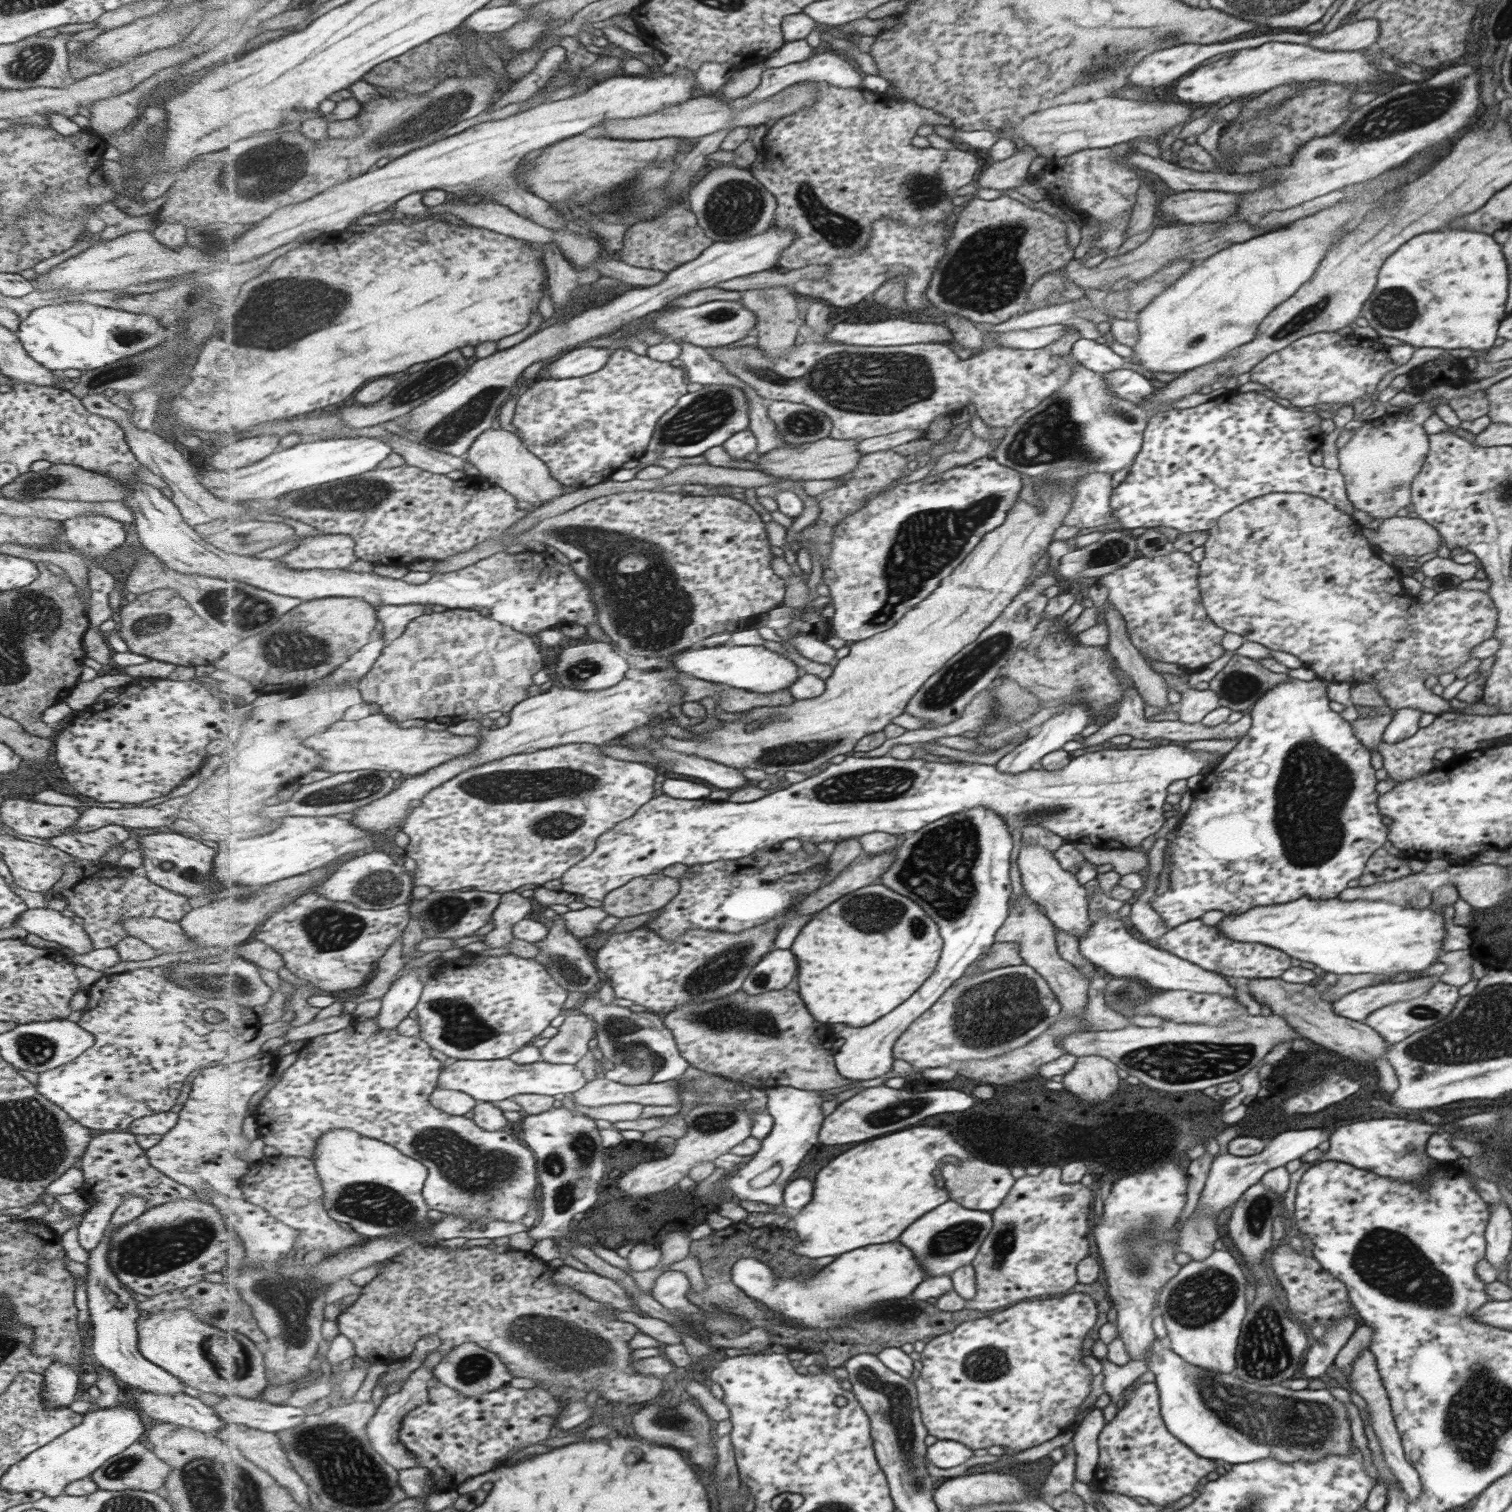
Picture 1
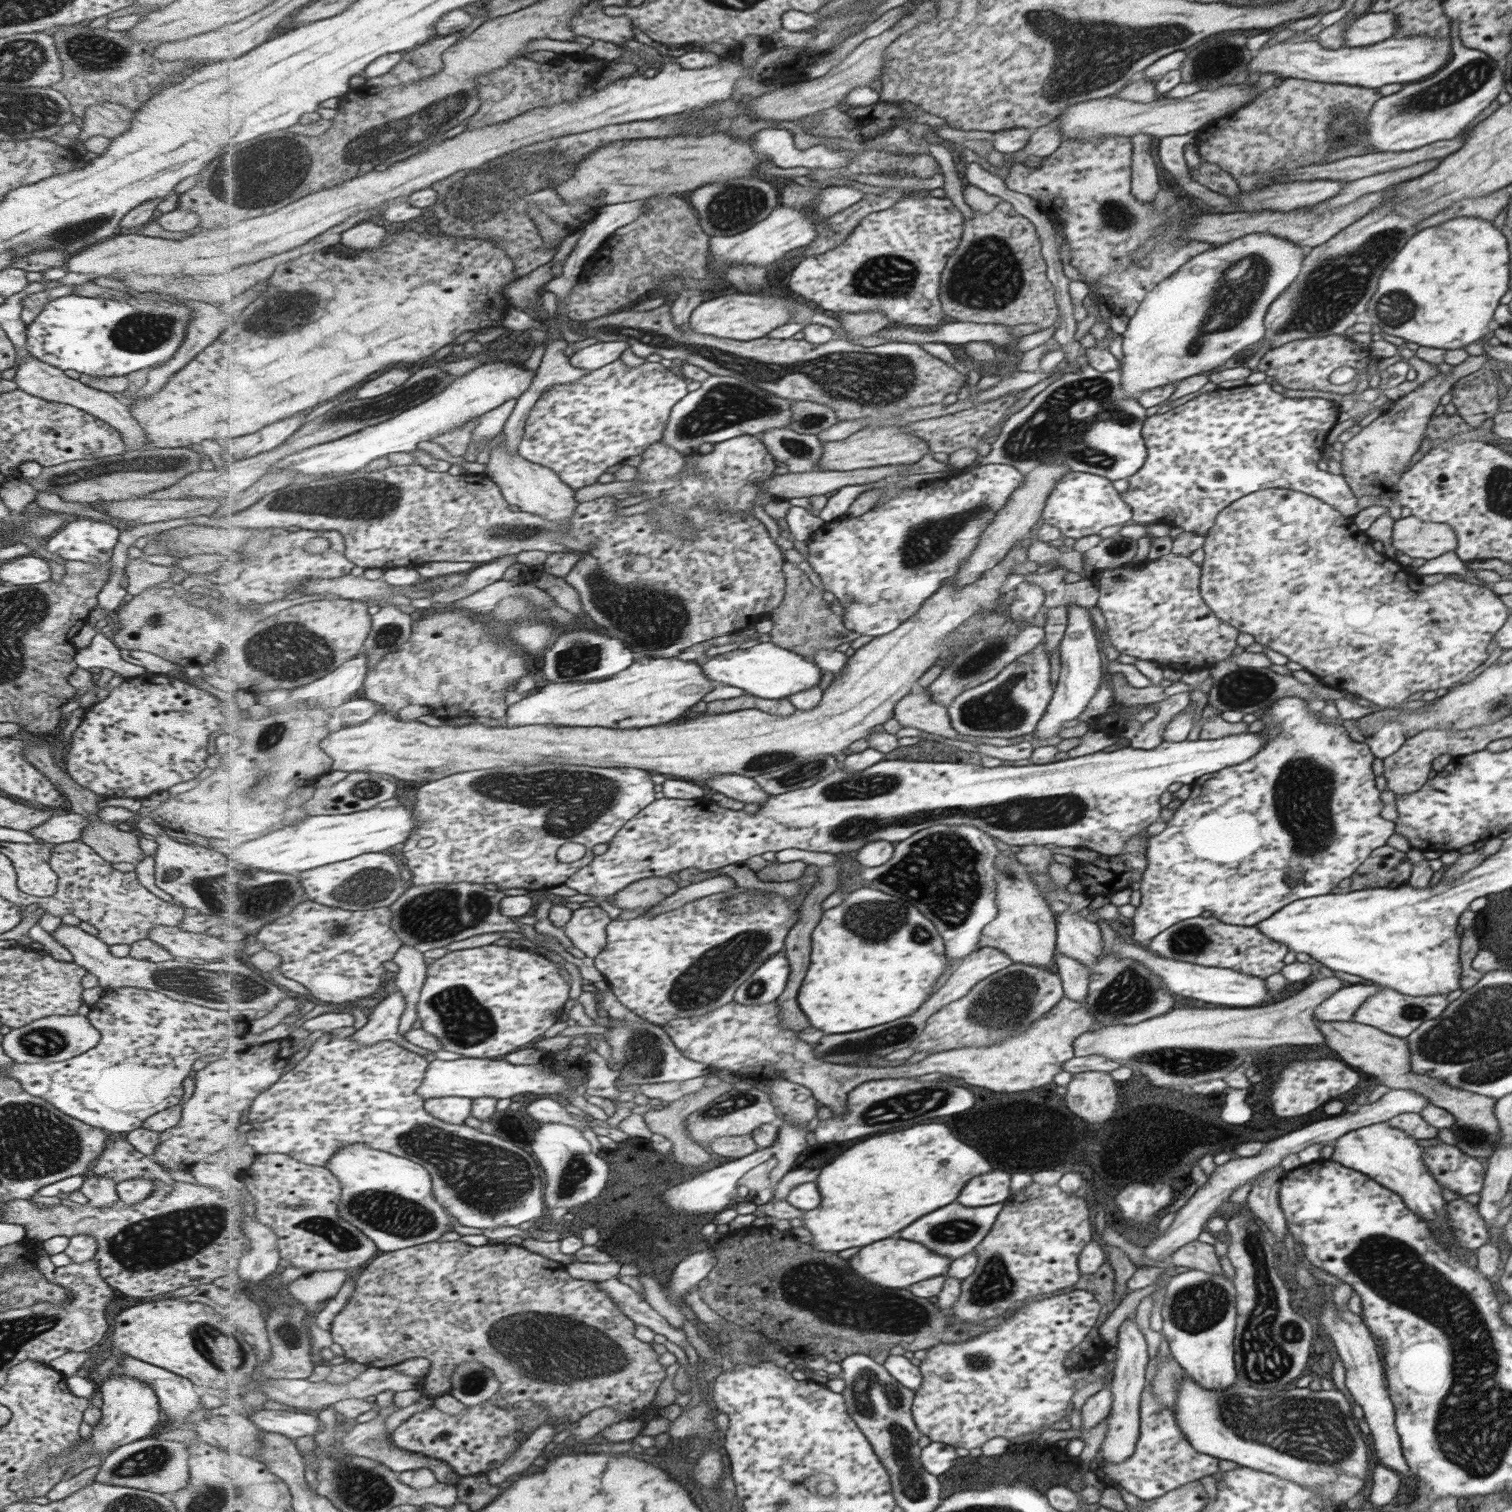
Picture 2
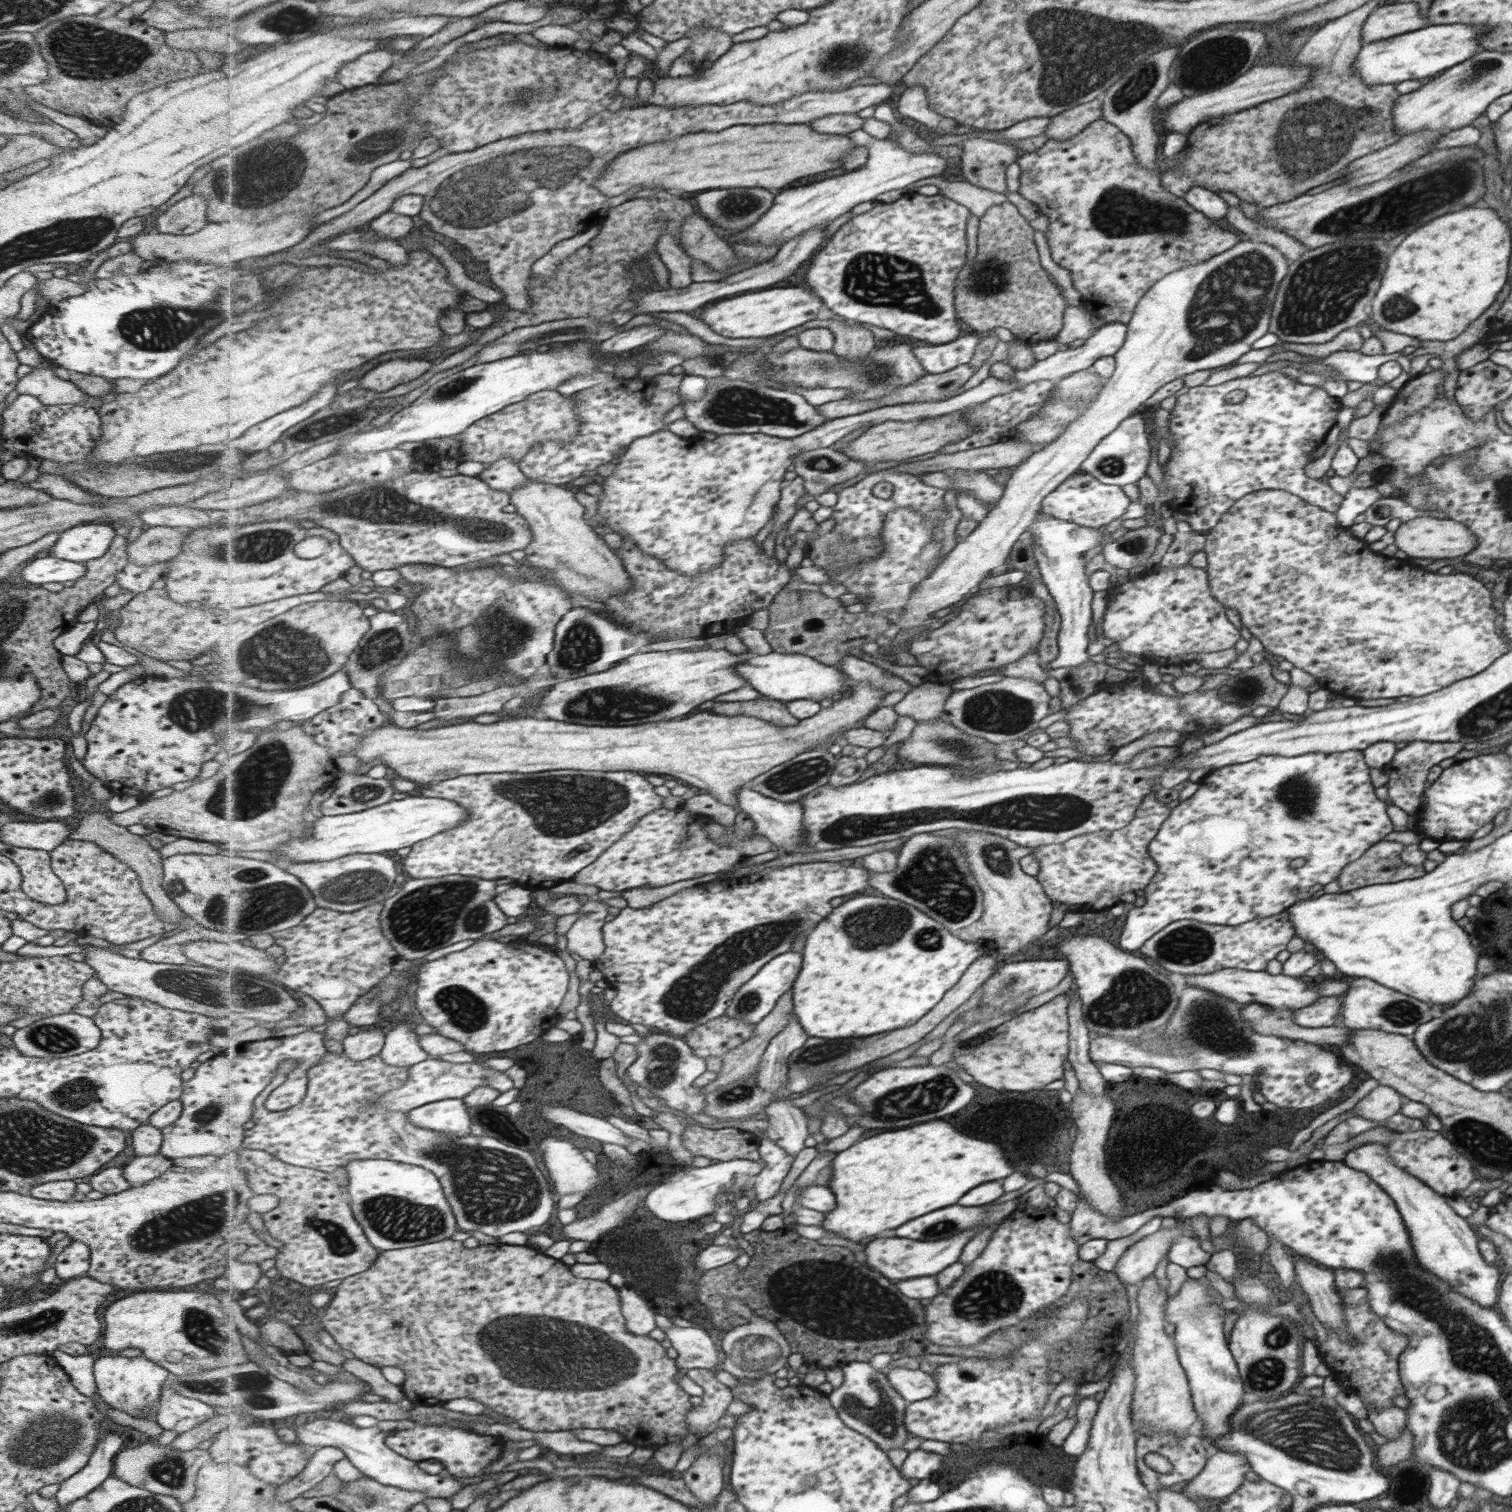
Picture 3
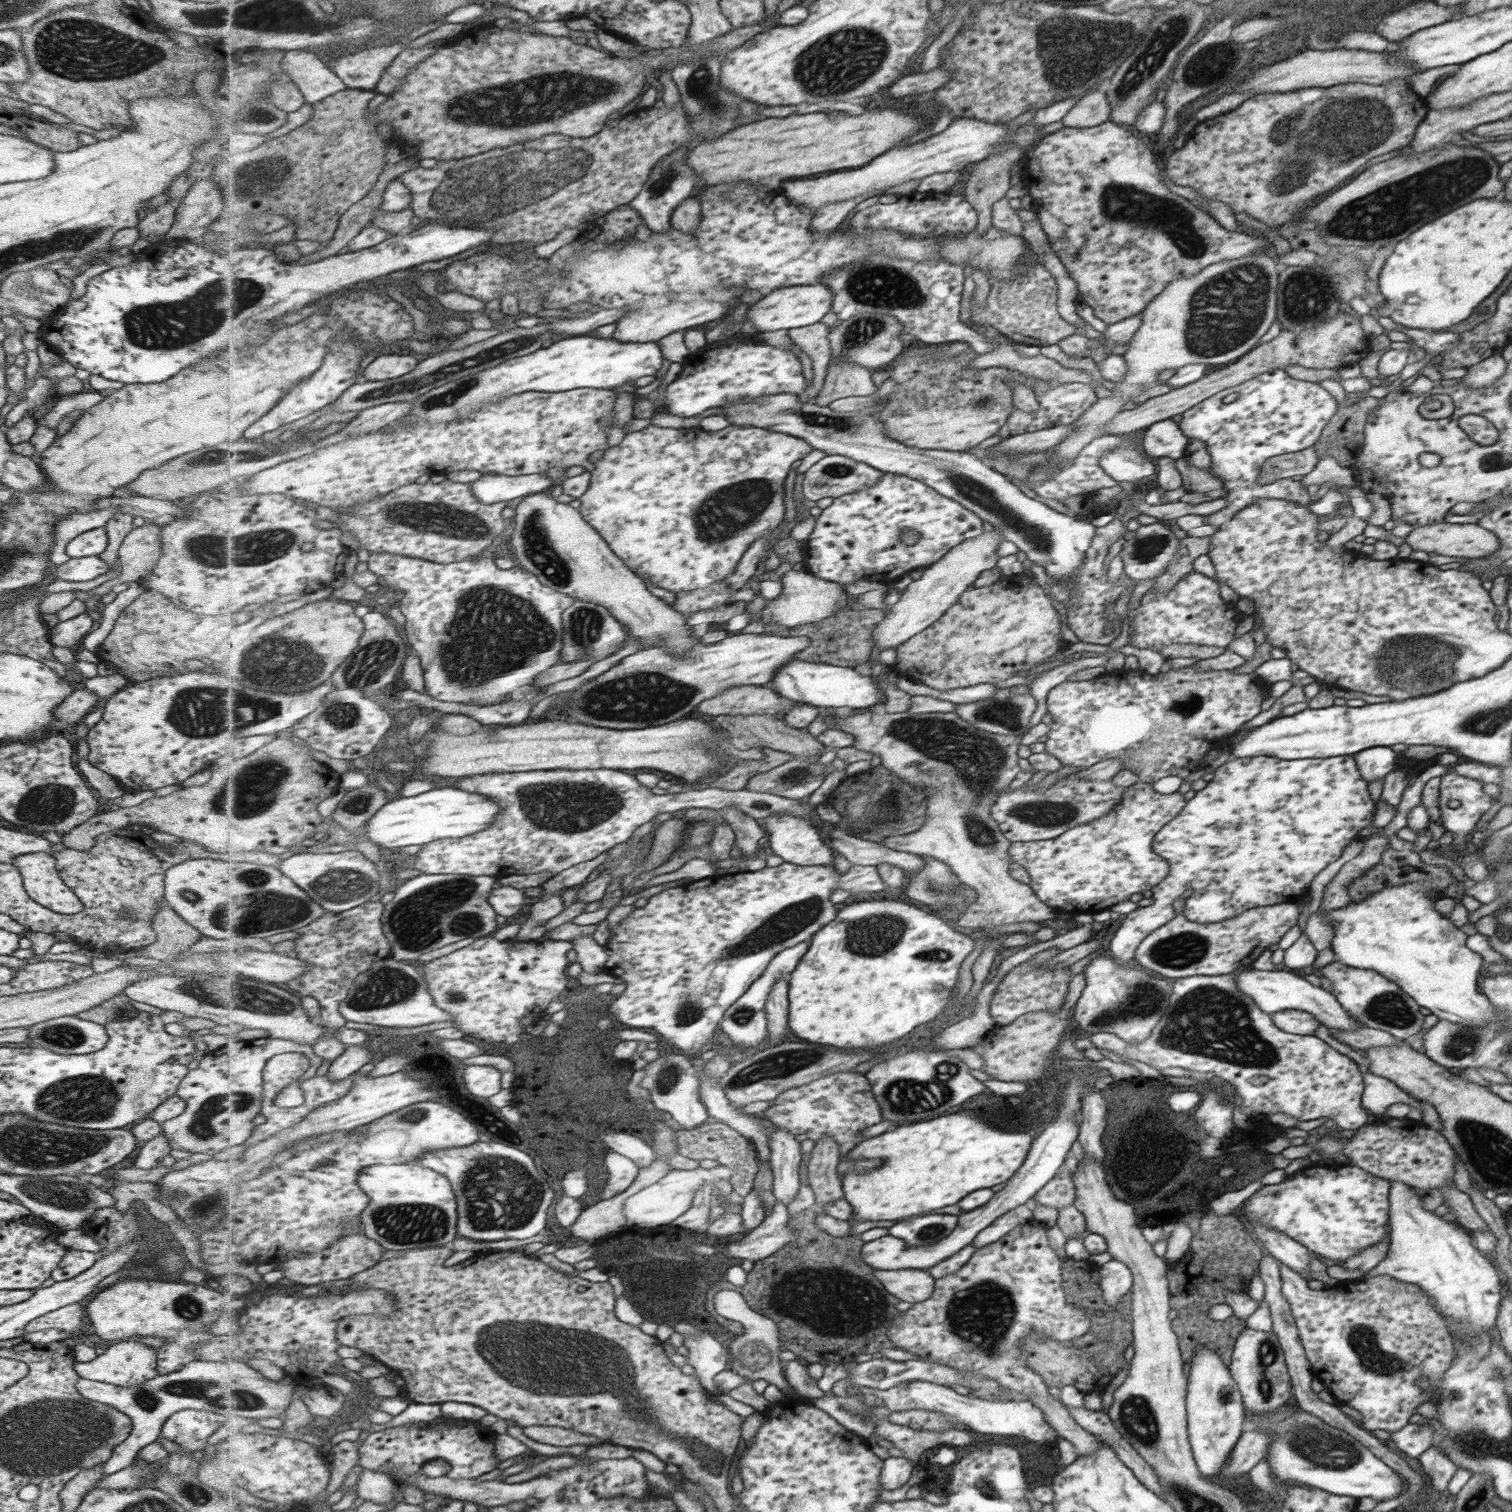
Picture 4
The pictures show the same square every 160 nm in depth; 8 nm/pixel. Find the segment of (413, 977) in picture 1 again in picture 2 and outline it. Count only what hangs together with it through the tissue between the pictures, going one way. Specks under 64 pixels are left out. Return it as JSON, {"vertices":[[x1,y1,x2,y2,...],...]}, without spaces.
{"vertices":[[396,990,390,993,372,1009,367,1024,357,1030,351,1037,366,1045,390,1040,423,1056,433,1053,433,1051,407,1041,400,1033,401,1017,407,1010,407,1003,403,992]]}

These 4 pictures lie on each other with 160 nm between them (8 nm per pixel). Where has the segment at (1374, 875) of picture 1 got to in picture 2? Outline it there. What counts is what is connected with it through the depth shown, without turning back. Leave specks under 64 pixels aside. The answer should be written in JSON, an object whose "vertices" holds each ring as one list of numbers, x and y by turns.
{"vertices":[[1385,845,1376,848,1371,855,1350,876,1347,890,1365,890,1367,888,1395,888,1410,876,1412,864,1403,852]]}

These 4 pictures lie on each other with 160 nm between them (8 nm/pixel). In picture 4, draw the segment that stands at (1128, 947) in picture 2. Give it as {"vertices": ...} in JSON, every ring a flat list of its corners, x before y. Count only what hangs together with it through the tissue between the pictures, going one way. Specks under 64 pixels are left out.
{"vertices":[[1255,970,1240,972,1236,976,1236,987,1241,994,1249,996,1250,999,1257,1004,1261,1012,1271,1015,1279,1011,1291,1011,1292,1009,1308,1012,1312,1014,1317,1020,1318,1024,1326,1026,1329,1030,1336,1031,1358,1029,1359,1026,1348,1012,1341,1008,1340,1003,1336,1000,1333,993,1321,989,1319,986,1314,986,1303,977,1299,977,1294,973,1288,971,1267,971]]}

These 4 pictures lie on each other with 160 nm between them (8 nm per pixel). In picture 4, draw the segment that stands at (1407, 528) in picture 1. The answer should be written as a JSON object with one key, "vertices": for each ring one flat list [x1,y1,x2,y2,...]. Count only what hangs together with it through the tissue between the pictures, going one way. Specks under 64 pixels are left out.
{"vertices":[[1445,521,1414,527,1404,537,1404,542,1409,545,1412,551,1420,550,1430,555,1432,553,1439,554,1439,556,1455,556,1457,554,1457,558,1465,559,1487,557,1500,547,1495,533,1481,528,1477,523,1450,524]]}

